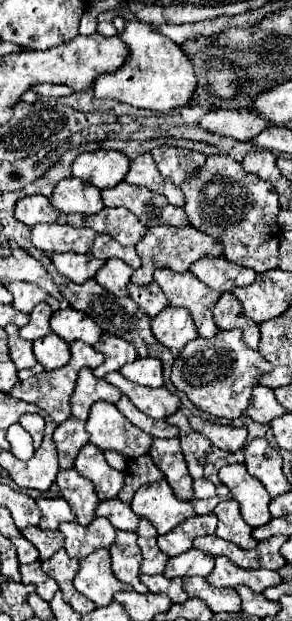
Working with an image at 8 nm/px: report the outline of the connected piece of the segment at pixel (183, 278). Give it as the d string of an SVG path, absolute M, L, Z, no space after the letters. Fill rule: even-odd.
M158 268L154 272L154 280L164 290L168 302L172 306L180 306L190 310L194 324L204 338L212 338L218 328L212 320L212 308L220 298L220 292L208 288L200 282L192 272L172 272L166 268Z

